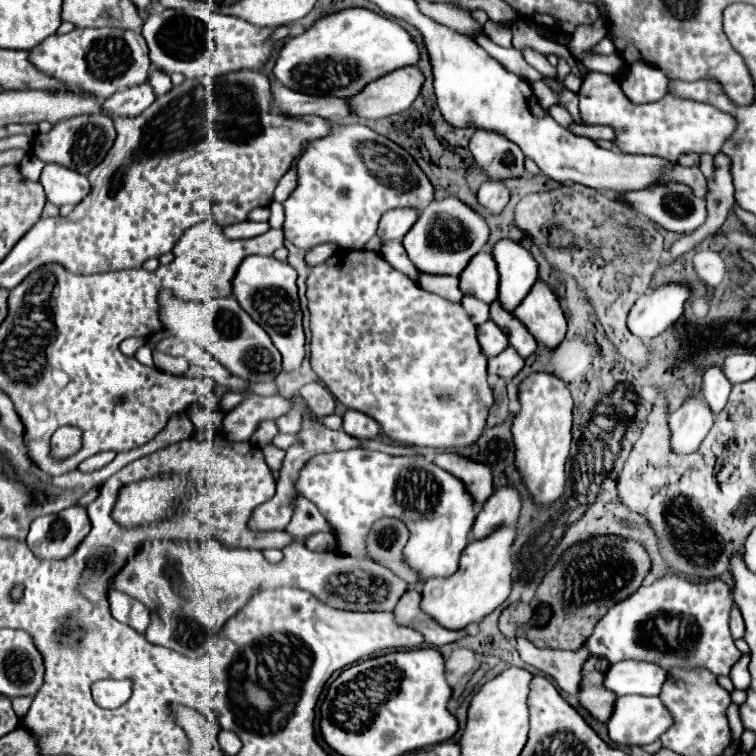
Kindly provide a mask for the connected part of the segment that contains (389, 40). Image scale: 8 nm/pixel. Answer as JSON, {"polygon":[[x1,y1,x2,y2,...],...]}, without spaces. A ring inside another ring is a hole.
{"polygon":[[350,7,320,17,306,33,290,39,278,55,274,75,292,91,348,99,382,75,416,65,418,59,420,49,402,25,370,9]]}

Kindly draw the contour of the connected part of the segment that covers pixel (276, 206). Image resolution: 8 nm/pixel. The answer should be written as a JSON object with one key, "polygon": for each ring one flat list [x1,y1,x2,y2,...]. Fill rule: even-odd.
{"polygon":[[273,202,270,205,269,225,271,228,281,228,285,219,284,207,281,203]]}

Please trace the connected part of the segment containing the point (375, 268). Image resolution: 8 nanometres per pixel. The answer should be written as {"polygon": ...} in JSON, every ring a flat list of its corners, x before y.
{"polygon":[[340,249,336,251,330,259,326,259,324,263,312,267,310,275,308,275,308,309,310,309,310,329,312,329,312,343,310,343,310,363,312,369,316,371,316,375,320,377,320,381,330,389,330,393,348,409,358,409,366,415,370,415,372,419,378,421,378,425,382,427,382,431,400,443,408,443,408,445,420,445,420,447,438,447,438,449,460,449,466,445,472,445,482,429,486,427,486,417,488,417,488,409,492,407,494,399,492,399,492,389,486,381,486,363,488,357,482,353,480,343,476,339,476,325,470,323,468,313,464,311,464,307,460,303,452,303,436,293,428,293,422,287,418,287,408,275,396,271,380,253,376,251,352,251,352,249]]}

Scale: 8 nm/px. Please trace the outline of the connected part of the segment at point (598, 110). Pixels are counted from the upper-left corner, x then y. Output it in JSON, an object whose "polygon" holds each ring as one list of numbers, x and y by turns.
{"polygon":[[588,73,580,89,580,121,586,127,592,125,612,125,616,129,616,147,630,155,656,155,676,163,680,153,712,153,716,155,724,141,736,129,736,121,722,111,696,101,676,99,666,95,662,101,634,105,626,95,622,95,618,77]]}

